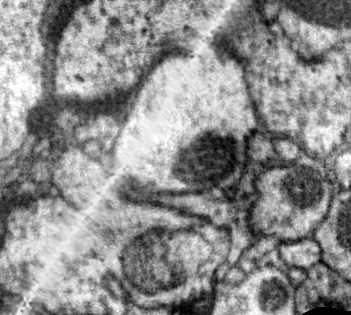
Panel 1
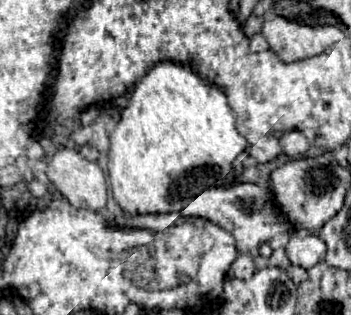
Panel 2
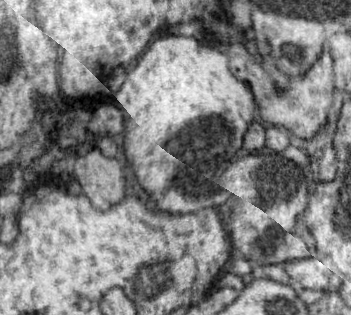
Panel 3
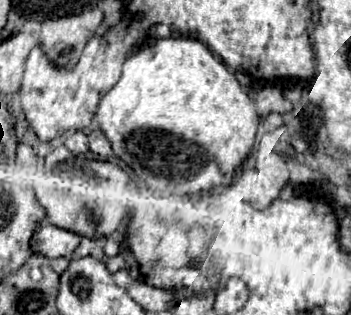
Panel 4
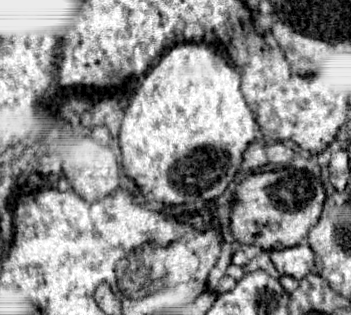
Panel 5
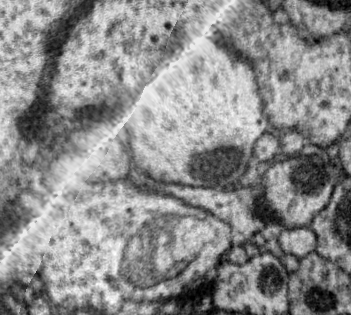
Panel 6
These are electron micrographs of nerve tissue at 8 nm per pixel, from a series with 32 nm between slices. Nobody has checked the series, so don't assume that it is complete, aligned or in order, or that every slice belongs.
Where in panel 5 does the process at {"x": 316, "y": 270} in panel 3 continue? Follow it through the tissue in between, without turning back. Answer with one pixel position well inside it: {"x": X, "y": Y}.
{"x": 298, "y": 263}

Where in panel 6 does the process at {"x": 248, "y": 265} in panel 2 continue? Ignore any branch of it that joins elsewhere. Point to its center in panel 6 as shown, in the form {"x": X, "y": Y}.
{"x": 237, "y": 255}

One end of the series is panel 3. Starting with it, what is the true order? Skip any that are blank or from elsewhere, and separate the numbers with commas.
3, 4, 5, 1, 6, 2

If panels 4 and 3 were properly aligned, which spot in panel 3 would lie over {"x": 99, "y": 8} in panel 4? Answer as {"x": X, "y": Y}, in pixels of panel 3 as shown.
{"x": 255, "y": 8}

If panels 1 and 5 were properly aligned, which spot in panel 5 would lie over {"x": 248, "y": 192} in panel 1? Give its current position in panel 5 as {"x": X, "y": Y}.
{"x": 232, "y": 200}

